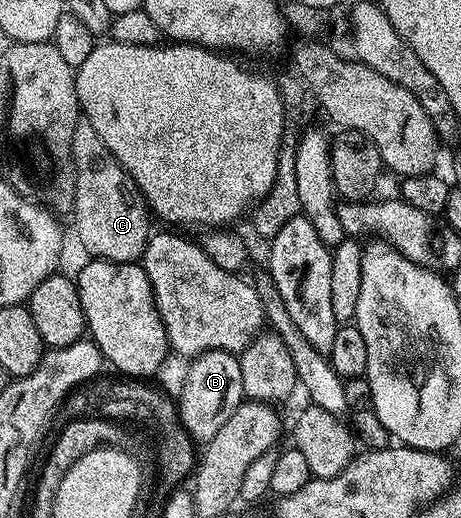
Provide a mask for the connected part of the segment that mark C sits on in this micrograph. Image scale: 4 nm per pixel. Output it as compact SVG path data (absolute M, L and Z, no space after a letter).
M84 119L78 120L71 143L67 146L68 152L73 152L71 164L73 167L73 225L77 228L77 237L81 240L83 248L89 252L88 256L102 261L119 261L122 263L133 263L145 252L145 245L149 242L151 228L149 229L149 217L151 210L145 204L145 197L139 191L135 179L127 175L127 171L107 151L103 139L95 132L95 127Z

